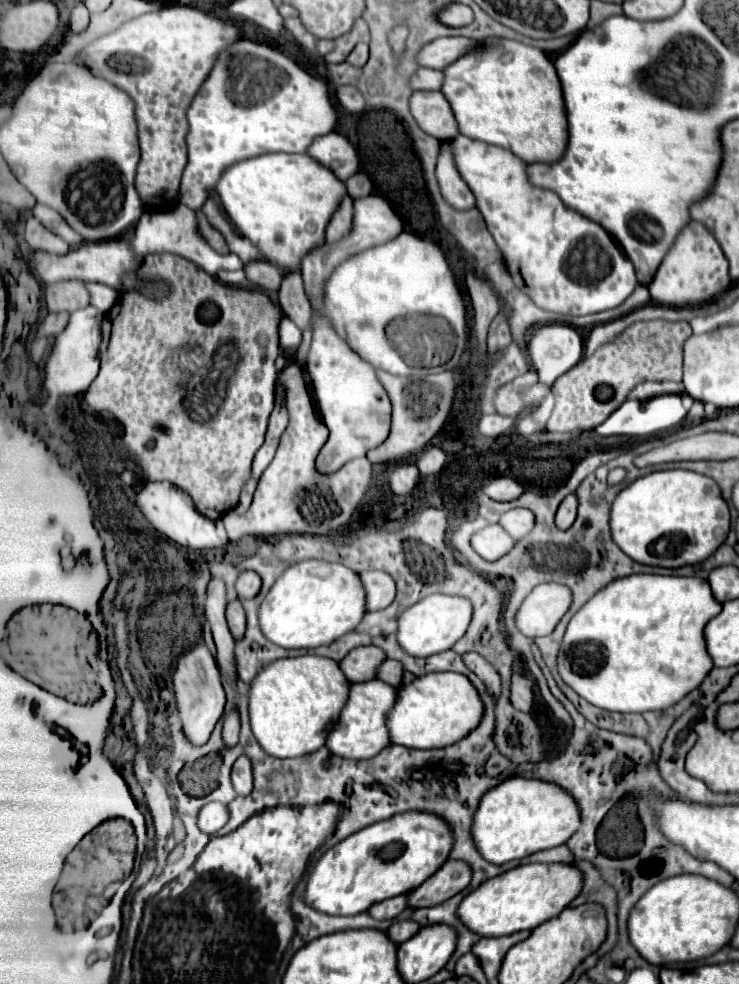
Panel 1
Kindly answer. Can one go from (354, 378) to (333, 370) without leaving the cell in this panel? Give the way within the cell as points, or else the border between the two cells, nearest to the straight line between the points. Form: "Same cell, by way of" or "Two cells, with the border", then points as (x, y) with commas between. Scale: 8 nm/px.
Same cell, by way of (344, 371)

